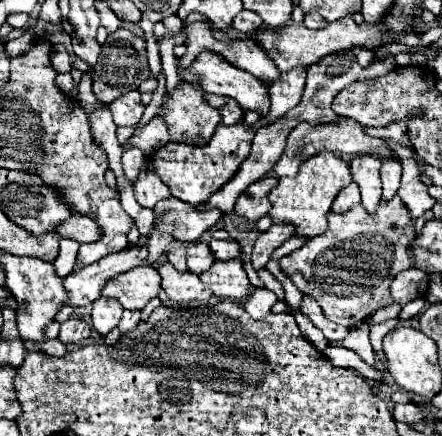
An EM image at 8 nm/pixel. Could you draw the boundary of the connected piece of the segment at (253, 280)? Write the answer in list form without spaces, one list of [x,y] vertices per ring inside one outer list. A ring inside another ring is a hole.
[[[242,251],[239,257],[243,260],[243,266],[247,273],[248,279],[254,288],[265,287],[263,282],[257,277],[257,272],[254,270],[251,262],[246,259],[245,253]]]

